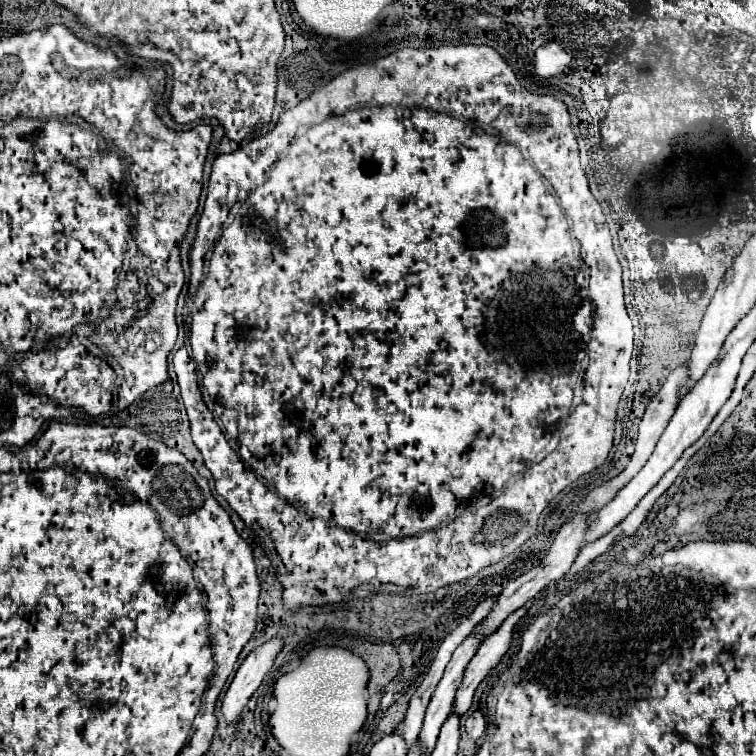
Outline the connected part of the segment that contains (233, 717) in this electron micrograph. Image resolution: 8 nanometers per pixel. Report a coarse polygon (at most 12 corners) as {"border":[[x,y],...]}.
{"border":[[280,639],[256,647],[236,671],[222,715],[236,725],[270,671]]}

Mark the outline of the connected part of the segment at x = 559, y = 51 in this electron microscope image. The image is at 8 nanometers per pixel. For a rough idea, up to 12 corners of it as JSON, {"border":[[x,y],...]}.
{"border":[[556,43],[536,49],[534,71],[554,77],[570,63],[570,55]]}

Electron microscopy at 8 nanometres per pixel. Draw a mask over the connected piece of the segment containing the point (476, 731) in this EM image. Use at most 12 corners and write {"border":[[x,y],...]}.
{"border":[[474,711],[466,717],[464,729],[472,741],[484,735],[484,715]]}

